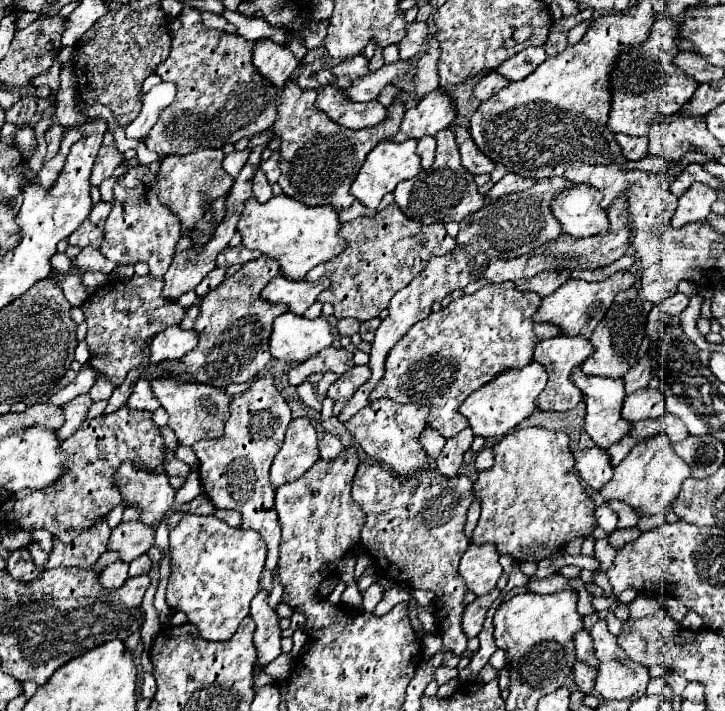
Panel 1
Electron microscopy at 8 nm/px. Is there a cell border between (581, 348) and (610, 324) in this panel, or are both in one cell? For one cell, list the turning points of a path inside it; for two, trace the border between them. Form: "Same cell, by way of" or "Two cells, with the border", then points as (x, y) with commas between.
Two cells, with the border (581, 367), (595, 352), (593, 344), (589, 339)

